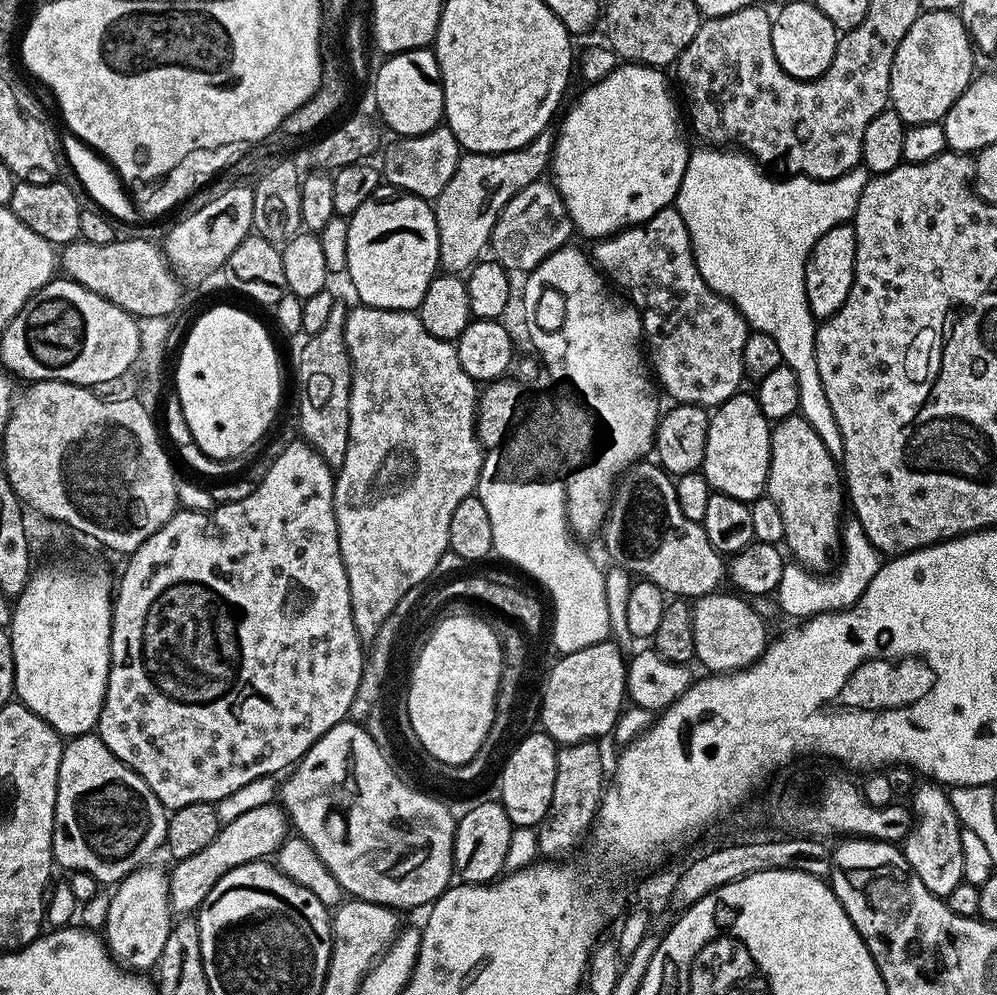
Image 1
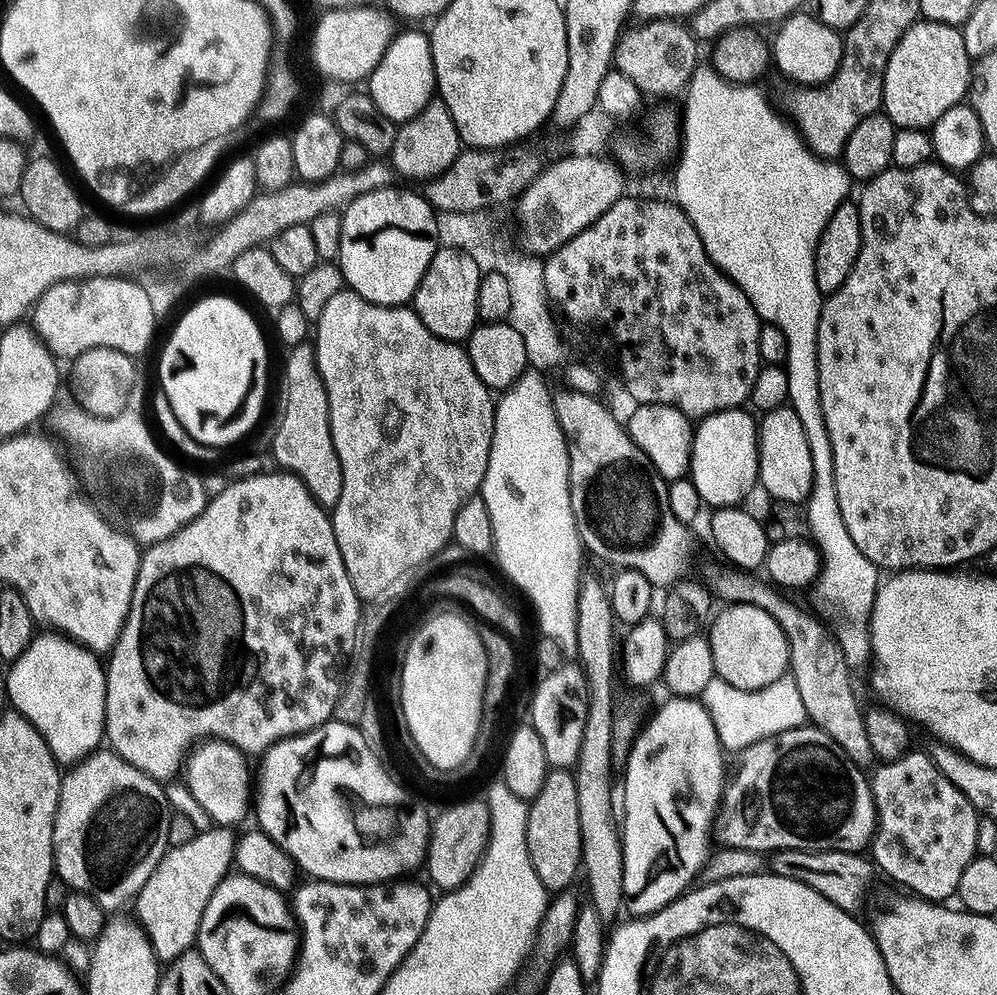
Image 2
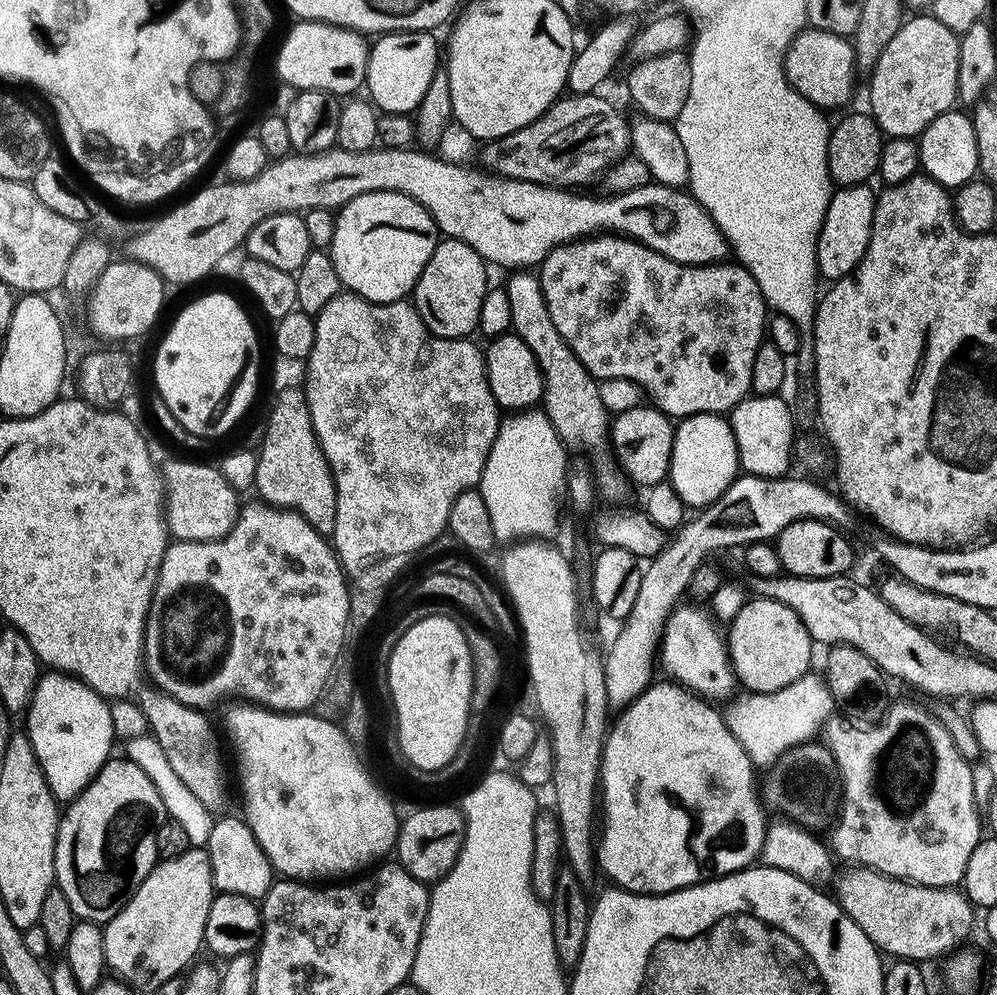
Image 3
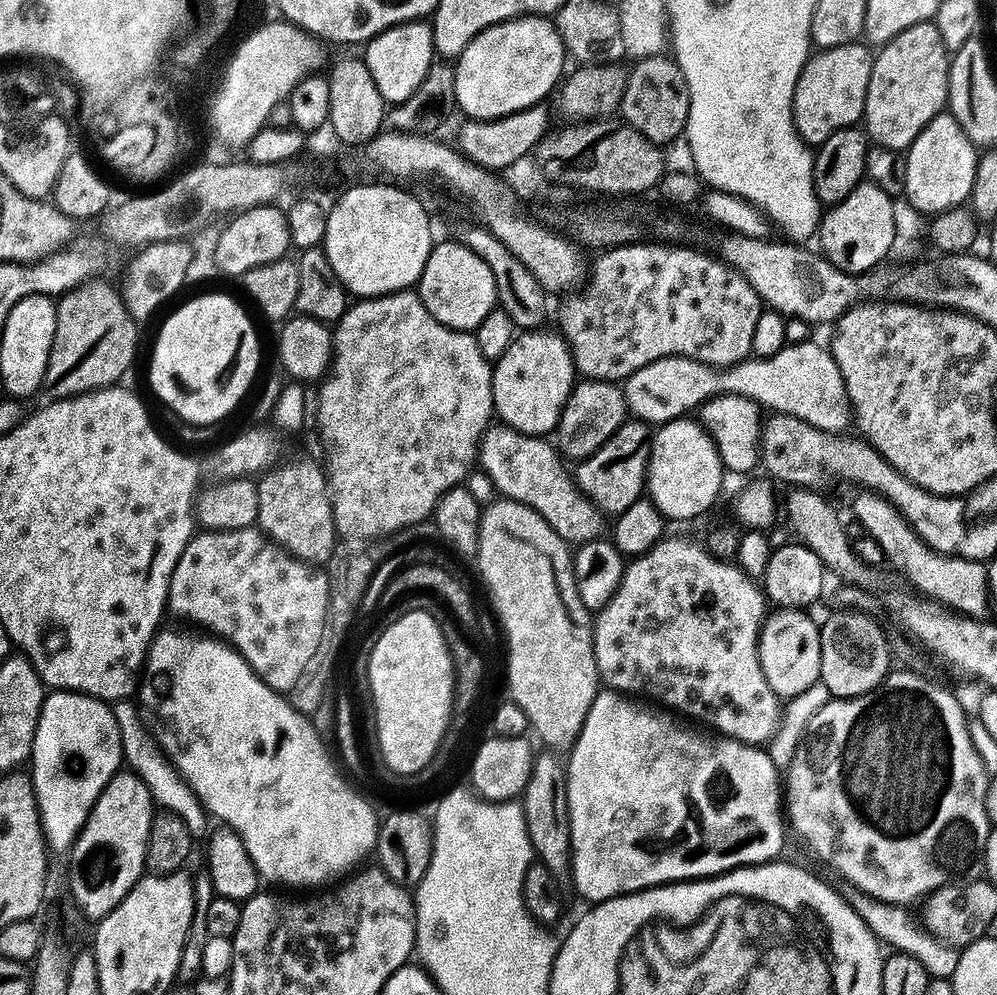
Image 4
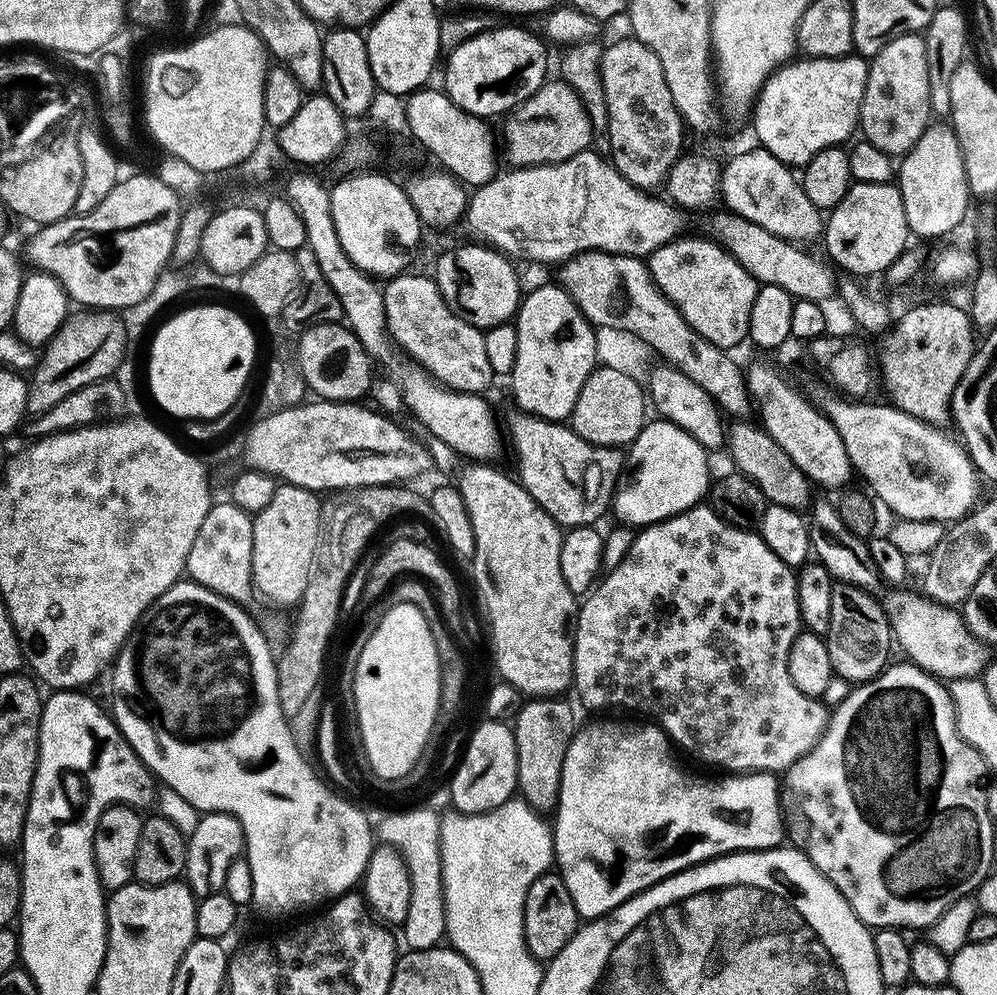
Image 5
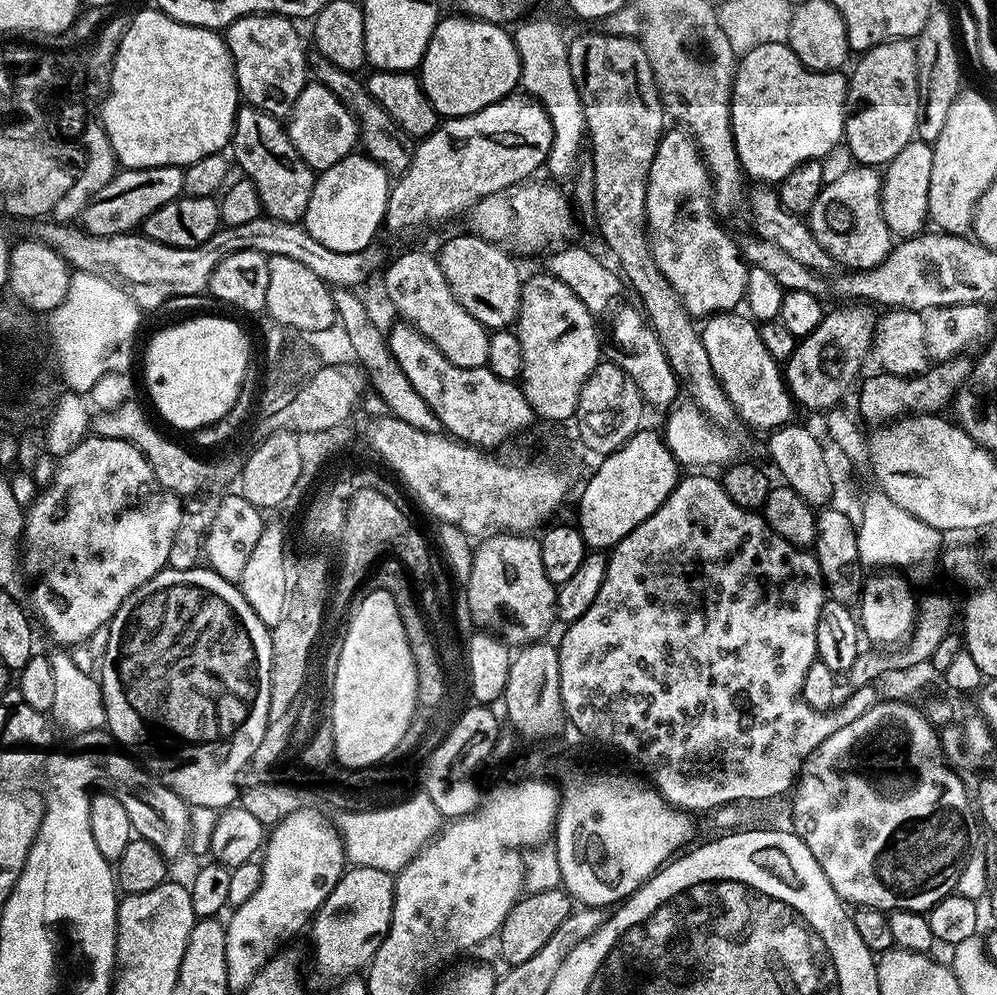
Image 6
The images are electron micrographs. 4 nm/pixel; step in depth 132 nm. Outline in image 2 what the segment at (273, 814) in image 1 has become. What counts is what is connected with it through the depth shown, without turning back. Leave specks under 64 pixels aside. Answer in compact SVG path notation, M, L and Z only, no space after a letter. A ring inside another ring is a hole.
M213 826L205 832L197 832L196 836L190 838L190 842L184 843L183 846L169 847L164 857L158 862L154 874L146 878L146 886L142 886L142 890L136 895L134 901L134 907L136 907L134 916L147 934L157 961L167 962L178 958L178 954L189 951L195 945L198 926L202 922L202 910L206 902L210 902L210 894L214 894L218 882L222 882L233 867L236 837L237 833L228 826Z

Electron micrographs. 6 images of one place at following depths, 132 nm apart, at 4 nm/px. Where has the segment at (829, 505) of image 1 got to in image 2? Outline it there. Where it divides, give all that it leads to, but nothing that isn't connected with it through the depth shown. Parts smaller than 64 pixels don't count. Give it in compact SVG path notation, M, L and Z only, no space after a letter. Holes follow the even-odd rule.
M790 406L763 413L758 420L756 441L760 467L759 487L764 487L774 499L784 504L803 505L810 494L813 471L810 446L806 446L806 434L802 430L802 422L798 422L798 414L794 414Z

